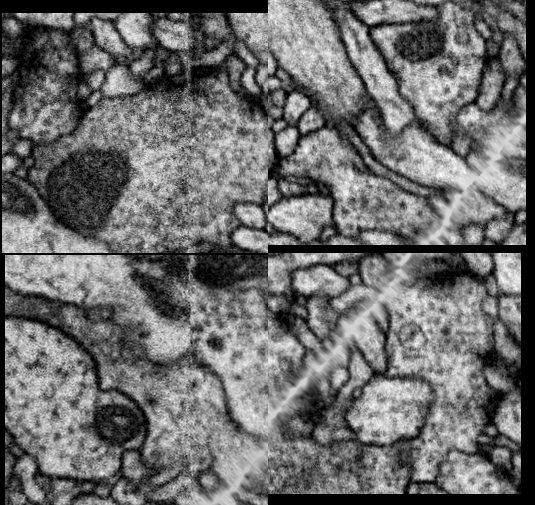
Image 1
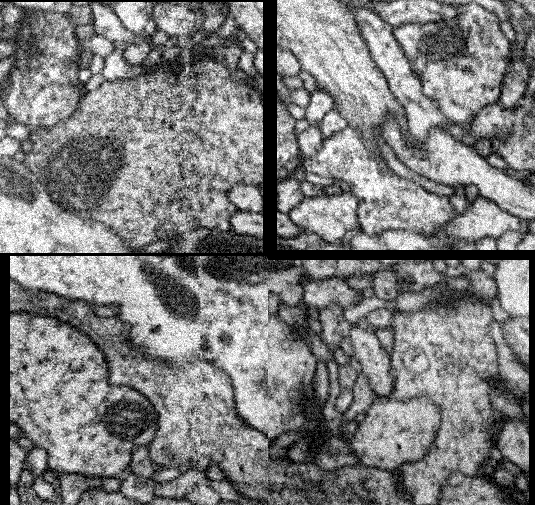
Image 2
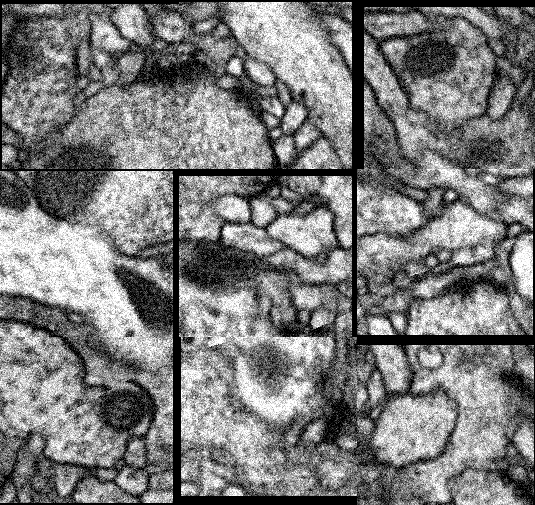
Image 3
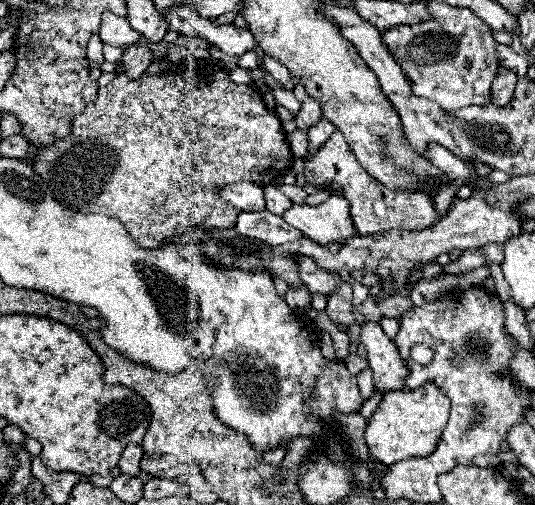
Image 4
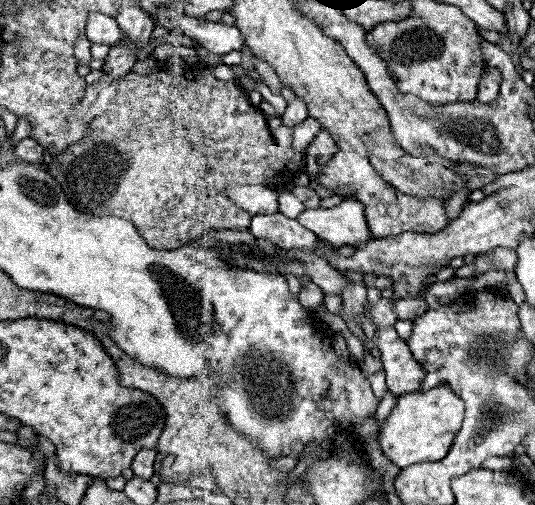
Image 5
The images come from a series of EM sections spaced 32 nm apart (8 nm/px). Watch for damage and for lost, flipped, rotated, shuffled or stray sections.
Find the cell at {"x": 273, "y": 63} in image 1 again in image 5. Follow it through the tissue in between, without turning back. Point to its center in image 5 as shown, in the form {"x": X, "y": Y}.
{"x": 268, "y": 77}

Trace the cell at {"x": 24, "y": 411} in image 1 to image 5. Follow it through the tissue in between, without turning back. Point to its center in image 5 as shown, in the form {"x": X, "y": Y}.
{"x": 51, "y": 376}

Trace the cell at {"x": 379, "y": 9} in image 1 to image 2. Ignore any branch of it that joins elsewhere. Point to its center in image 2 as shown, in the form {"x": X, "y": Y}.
{"x": 395, "y": 12}

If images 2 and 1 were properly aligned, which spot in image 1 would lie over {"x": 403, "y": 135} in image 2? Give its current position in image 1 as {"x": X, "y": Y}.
{"x": 380, "y": 135}

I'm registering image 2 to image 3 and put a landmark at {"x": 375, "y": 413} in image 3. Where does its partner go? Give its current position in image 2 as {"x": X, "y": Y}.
{"x": 360, "y": 417}

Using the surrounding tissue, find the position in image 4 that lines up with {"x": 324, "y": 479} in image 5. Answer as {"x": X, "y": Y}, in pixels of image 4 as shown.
{"x": 310, "y": 476}

